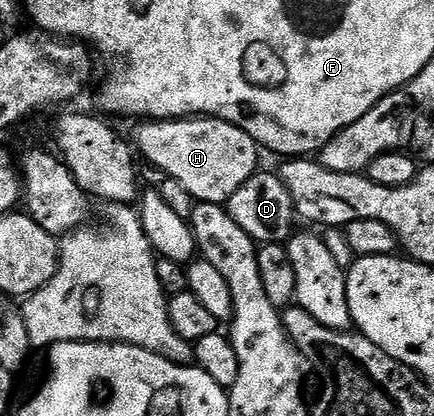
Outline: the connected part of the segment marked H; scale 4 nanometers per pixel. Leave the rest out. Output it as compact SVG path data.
M180 118L177 120L148 120L138 125L140 128L135 132L134 147L137 149L138 155L147 159L146 163L152 168L159 168L165 174L169 174L169 178L177 178L177 182L181 182L181 186L185 186L185 190L191 195L192 200L202 202L204 204L221 204L226 205L229 198L233 198L233 194L237 194L237 190L241 190L241 186L245 186L245 182L249 182L249 178L260 171L259 155L261 149L249 134L245 134L245 130L241 130L237 126L233 126L224 120L214 118Z

